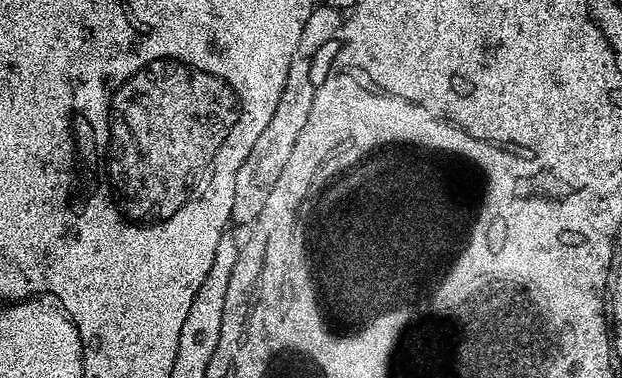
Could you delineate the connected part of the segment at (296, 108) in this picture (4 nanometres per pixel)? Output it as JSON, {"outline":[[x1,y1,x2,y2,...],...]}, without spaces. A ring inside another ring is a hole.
{"outline":[[288,84,284,92,280,92,280,104,276,104,276,112,272,112,272,120,264,132,260,132,260,140,252,144,252,152,240,164,240,172,236,172,236,192,232,199,230,217,235,223,249,227,259,221,264,208,270,204,270,193,275,190,280,180,280,172,293,155,292,144,296,144,296,136,300,136,300,128,310,121,310,109,316,101,313,93,305,94,295,84]]}

